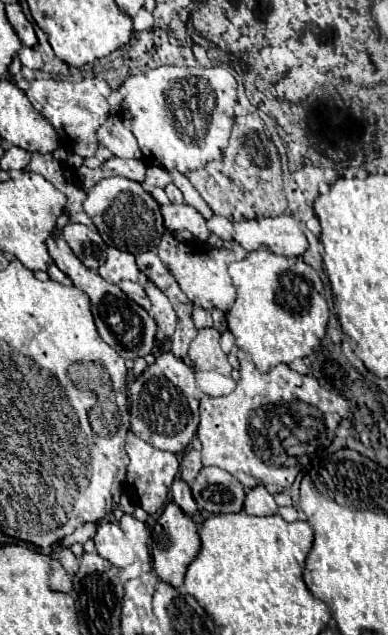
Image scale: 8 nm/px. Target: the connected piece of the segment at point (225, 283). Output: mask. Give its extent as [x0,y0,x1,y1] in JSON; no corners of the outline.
[158,233,248,313]

